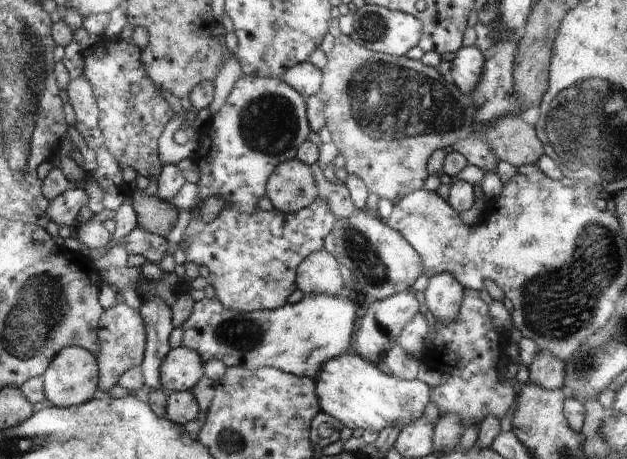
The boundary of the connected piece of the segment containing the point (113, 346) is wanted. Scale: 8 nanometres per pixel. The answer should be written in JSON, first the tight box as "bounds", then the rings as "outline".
{"bounds":[96,303,148,395],"outline":[[[118,303],[108,309],[100,319],[100,353],[96,355],[100,361],[100,395],[108,395],[108,389],[118,385],[122,375],[134,367],[140,367],[146,359],[148,349],[148,327],[140,309],[134,309],[126,303]]]}

